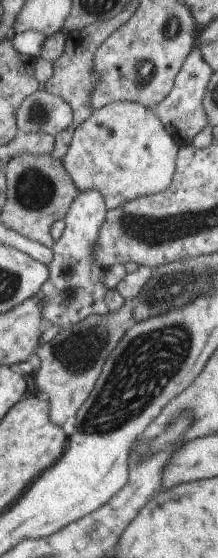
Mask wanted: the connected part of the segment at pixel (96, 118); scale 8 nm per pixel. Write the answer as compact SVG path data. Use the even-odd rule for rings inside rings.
M123 101L93 111L93 115L77 127L61 163L79 193L99 191L107 211L113 211L133 199L155 197L167 191L173 181L179 147L153 109Z

